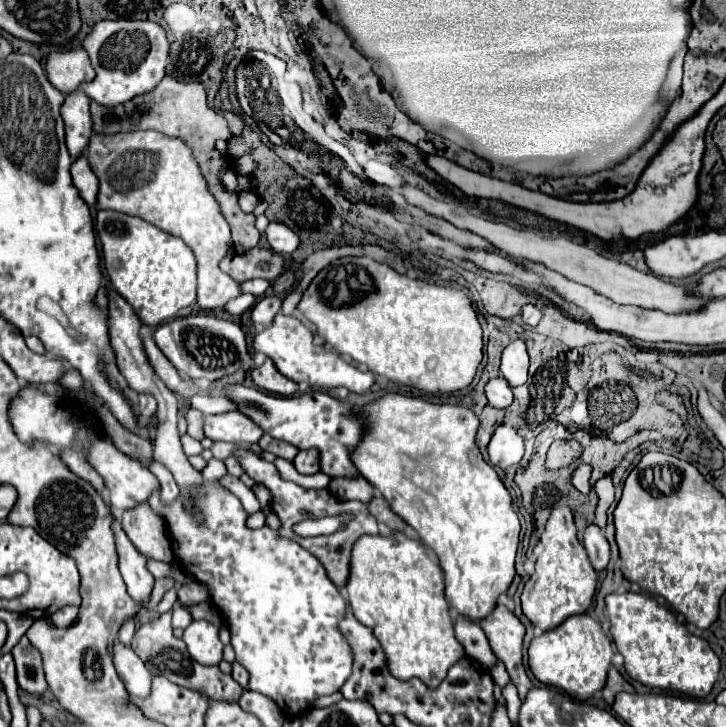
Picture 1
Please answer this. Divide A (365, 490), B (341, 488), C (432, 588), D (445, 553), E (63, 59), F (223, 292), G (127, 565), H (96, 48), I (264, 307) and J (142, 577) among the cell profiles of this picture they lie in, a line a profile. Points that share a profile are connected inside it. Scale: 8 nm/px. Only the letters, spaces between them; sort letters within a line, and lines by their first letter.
A B
C
D
E
F
G J
H
I

